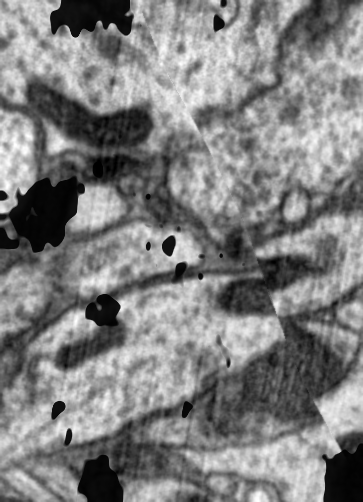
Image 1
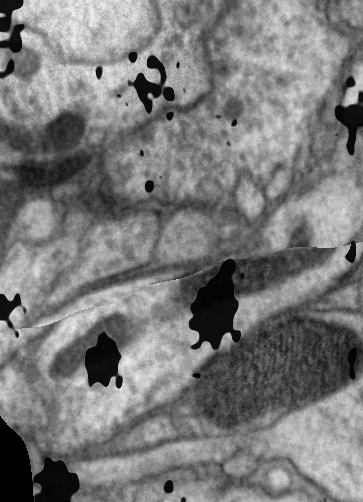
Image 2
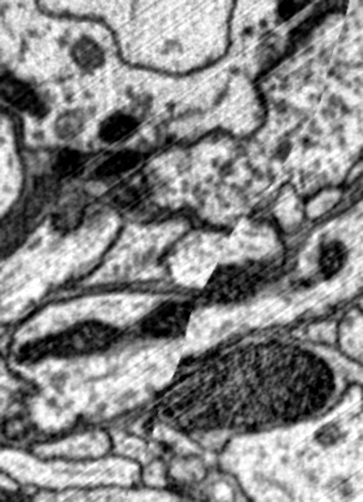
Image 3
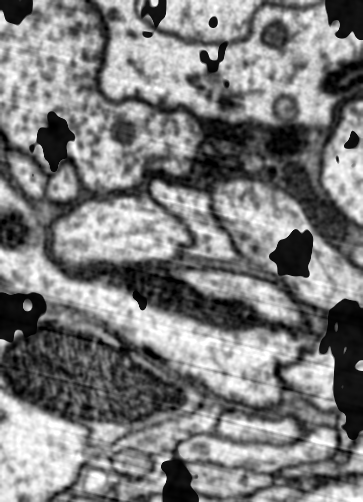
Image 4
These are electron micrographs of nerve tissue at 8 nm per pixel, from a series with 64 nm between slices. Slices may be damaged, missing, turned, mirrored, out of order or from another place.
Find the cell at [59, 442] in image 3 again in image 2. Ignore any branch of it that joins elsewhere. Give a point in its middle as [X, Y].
[152, 431]

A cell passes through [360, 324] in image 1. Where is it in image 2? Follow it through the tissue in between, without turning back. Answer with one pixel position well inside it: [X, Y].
[347, 297]

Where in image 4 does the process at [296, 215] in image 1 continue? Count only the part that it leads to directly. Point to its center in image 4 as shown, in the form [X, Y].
[62, 187]

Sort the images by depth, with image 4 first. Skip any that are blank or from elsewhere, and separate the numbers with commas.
4, 3, 2, 1

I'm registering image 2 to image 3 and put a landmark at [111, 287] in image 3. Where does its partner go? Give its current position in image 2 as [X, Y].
[98, 283]

